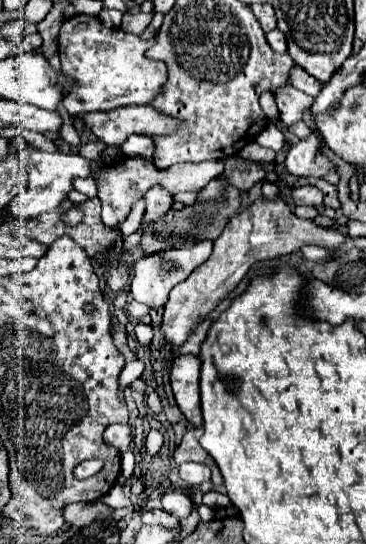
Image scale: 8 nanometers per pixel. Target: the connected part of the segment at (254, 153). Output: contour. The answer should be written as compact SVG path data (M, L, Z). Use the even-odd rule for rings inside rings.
M250 142L250 144L246 144L240 152L238 152L238 156L242 158L242 160L250 160L250 162L274 162L274 150L270 150L270 148L262 148L262 146L258 146L256 142Z

